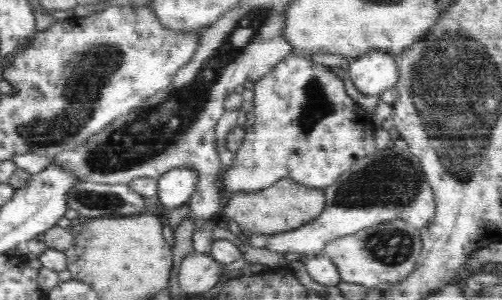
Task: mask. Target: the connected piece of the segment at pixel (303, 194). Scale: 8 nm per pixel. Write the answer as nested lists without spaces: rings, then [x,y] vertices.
[[[286,177],[256,193],[235,193],[224,206],[222,213],[235,220],[245,233],[278,235],[301,228],[315,220],[323,212],[325,204],[325,193],[322,189],[306,187]]]

